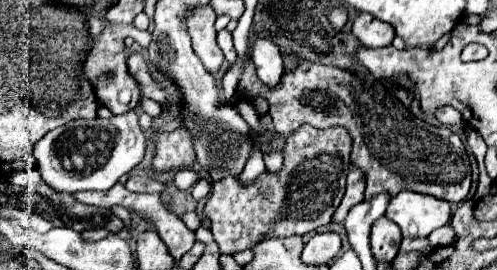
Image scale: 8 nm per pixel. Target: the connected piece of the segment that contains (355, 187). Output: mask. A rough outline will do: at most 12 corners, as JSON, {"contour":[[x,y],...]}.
{"contour":[[350,168],[346,194],[332,222],[340,224],[364,200],[364,174]]}

